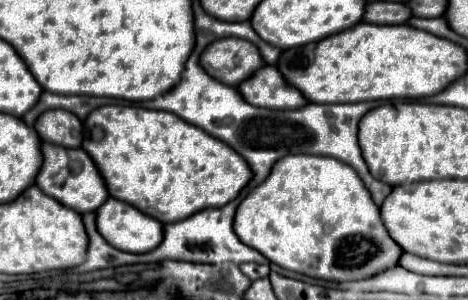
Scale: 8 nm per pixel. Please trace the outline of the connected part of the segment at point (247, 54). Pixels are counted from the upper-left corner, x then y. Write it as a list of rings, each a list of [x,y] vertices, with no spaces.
[[[221,38],[211,42],[205,52],[201,52],[199,64],[215,80],[227,86],[237,86],[265,62],[249,40]]]

